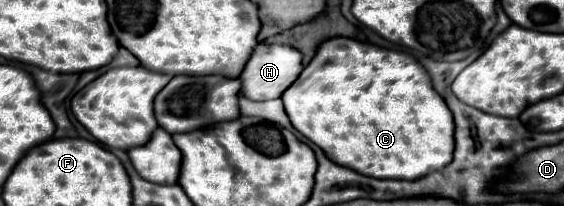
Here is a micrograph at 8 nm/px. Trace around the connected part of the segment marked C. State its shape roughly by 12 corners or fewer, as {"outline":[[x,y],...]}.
{"outline":[[333,37],[293,127],[375,179],[451,163],[453,117],[405,51]]}

